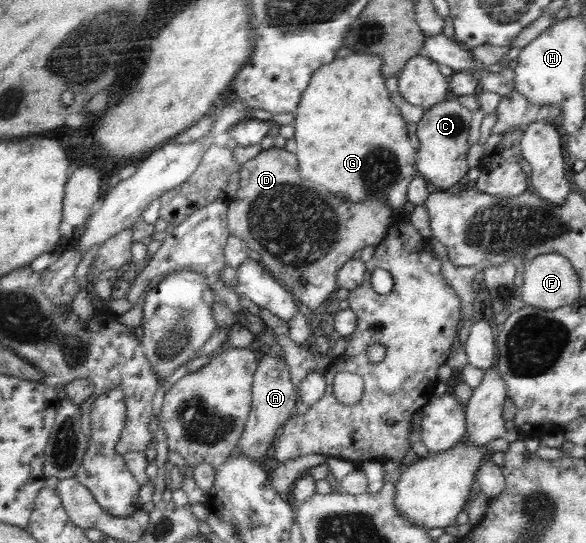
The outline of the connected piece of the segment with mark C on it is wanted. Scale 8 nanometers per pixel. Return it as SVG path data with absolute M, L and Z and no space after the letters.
M452 96L444 103L434 105L432 109L425 110L422 121L418 124L418 136L421 149L418 156L418 169L421 175L426 176L435 190L452 190L456 187L471 168L469 164L470 129L475 112L466 107L456 96Z

